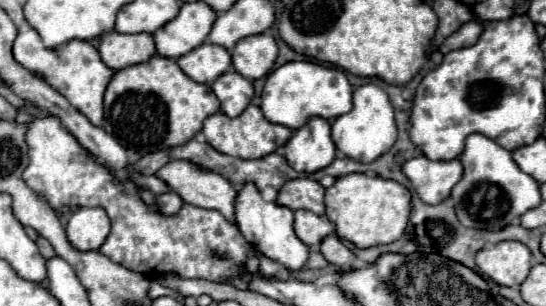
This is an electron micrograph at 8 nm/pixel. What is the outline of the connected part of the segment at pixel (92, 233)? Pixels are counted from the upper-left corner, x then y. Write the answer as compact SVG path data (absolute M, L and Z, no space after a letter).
M80 207L72 213L66 235L80 251L96 251L110 233L110 219L102 207Z

